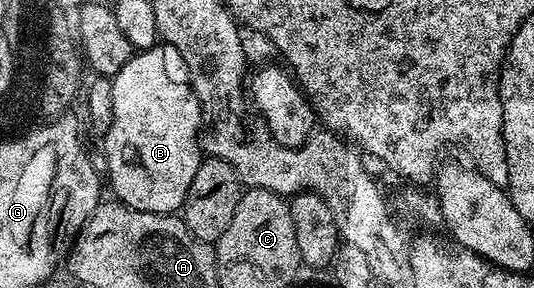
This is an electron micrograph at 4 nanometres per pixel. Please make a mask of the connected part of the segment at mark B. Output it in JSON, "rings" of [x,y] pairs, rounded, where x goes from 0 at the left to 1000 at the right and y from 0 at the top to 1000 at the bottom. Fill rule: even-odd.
{"rings":[[[296,149],[279,170],[251,181],[249,201],[210,271],[215,385],[208,441],[193,465],[197,573],[212,639],[217,694],[249,726],[277,740],[330,743],[345,715],[358,622],[373,594],[380,517],[373,500],[376,361],[354,292],[354,222],[328,177],[328,163]]]}

